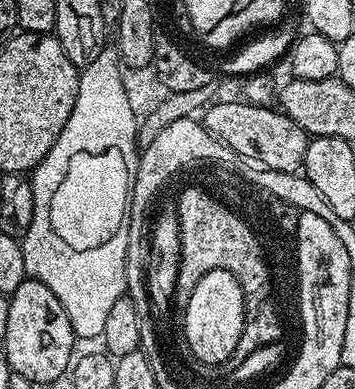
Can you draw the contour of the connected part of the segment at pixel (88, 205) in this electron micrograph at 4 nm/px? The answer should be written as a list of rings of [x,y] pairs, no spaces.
[[[104,48],[93,64],[80,69],[79,95],[73,104],[73,112],[69,112],[61,136],[57,136],[53,148],[49,148],[29,178],[33,192],[33,218],[27,234],[21,239],[25,268],[30,277],[45,284],[45,288],[61,300],[61,308],[65,308],[79,340],[98,339],[113,304],[117,304],[127,292],[125,248],[129,244],[131,227],[132,177],[138,167],[141,147],[137,141],[140,123],[129,106],[124,79],[118,55],[111,48]]]

